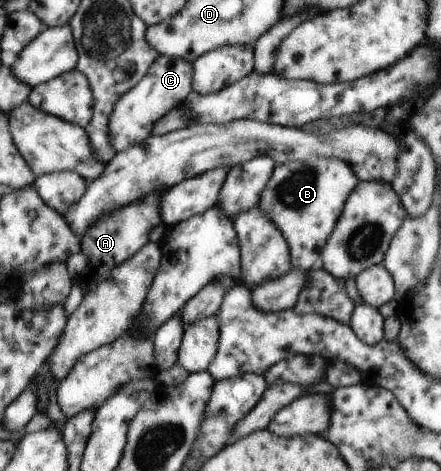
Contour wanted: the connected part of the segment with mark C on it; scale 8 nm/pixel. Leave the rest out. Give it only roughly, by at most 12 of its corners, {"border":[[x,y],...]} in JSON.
{"border":[[160,55],[112,110],[115,154],[185,102],[192,63]]}

